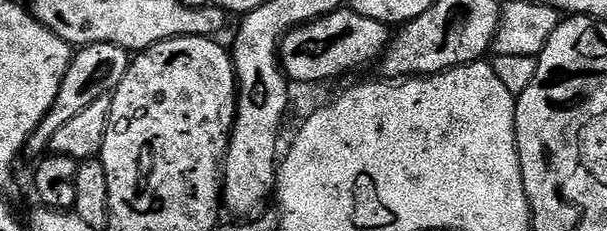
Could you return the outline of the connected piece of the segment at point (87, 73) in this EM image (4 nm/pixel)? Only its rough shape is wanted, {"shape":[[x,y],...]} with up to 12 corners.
{"shape":[[116,43],[72,54],[53,109],[25,148],[42,156],[53,133],[121,85],[132,56]]}

